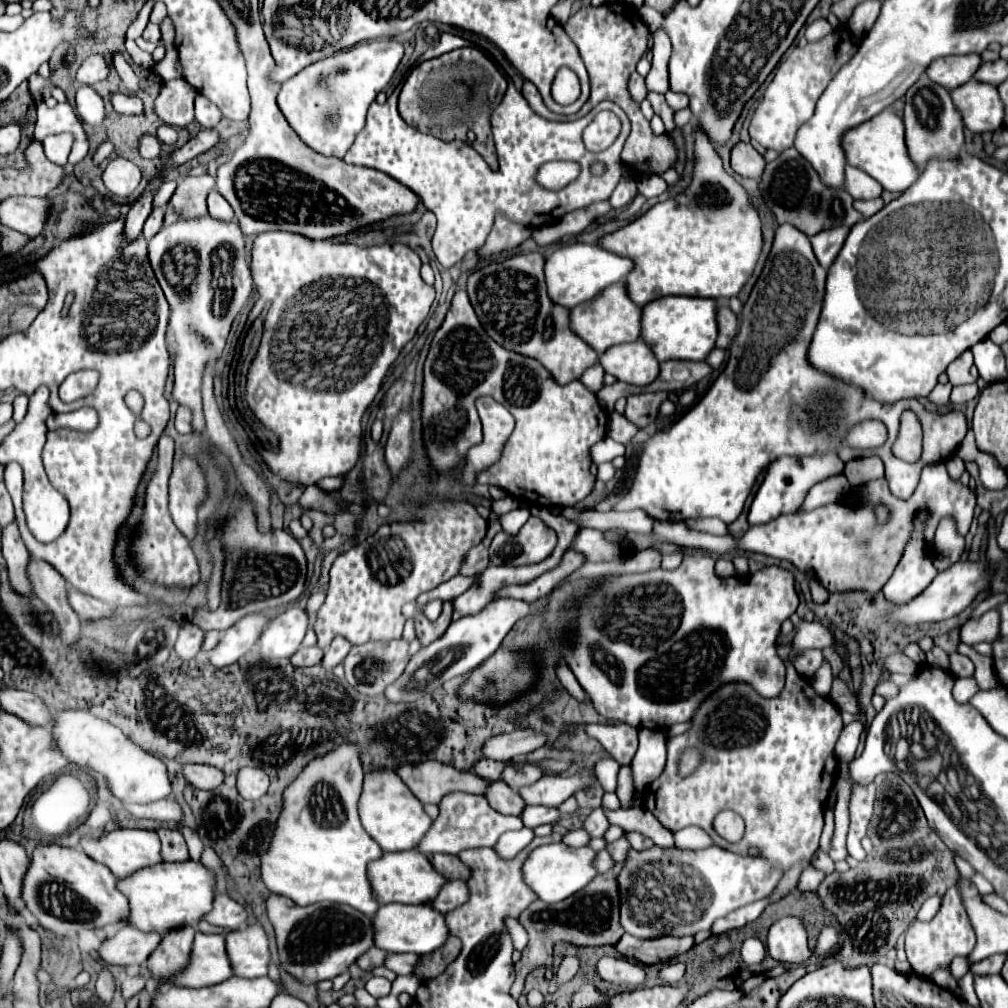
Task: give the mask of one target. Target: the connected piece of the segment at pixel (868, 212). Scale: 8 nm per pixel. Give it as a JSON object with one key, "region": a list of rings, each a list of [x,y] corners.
{"region":[[[879,197],[879,199],[867,199],[867,201],[855,201],[853,203],[853,207],[867,219],[867,217],[871,217],[871,215],[875,215],[879,209],[883,209],[883,199]]]}

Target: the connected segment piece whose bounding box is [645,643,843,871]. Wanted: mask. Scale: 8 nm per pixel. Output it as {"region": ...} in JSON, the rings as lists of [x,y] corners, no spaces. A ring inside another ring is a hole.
{"region":[[[787,643],[787,645],[777,645],[777,653],[779,653],[779,657],[783,659],[783,663],[787,665],[787,683],[785,683],[785,689],[781,691],[781,695],[771,697],[771,699],[761,697],[749,683],[741,683],[741,681],[725,683],[725,685],[721,685],[719,689],[715,689],[715,691],[697,707],[697,711],[695,711],[695,715],[693,715],[693,719],[691,719],[691,727],[689,727],[683,735],[677,735],[677,737],[669,737],[669,739],[667,739],[667,765],[665,765],[665,771],[661,773],[661,777],[659,777],[657,781],[653,781],[653,785],[647,787],[647,791],[645,791],[645,807],[659,819],[659,823],[661,823],[663,827],[667,827],[667,829],[671,829],[671,831],[679,831],[679,829],[683,829],[683,827],[687,827],[687,825],[701,827],[703,831],[707,831],[707,835],[709,835],[719,847],[729,849],[729,851],[739,853],[739,855],[745,855],[745,853],[747,853],[747,847],[755,845],[755,847],[761,849],[761,855],[763,855],[763,857],[771,859],[771,861],[777,863],[783,871],[787,871],[787,869],[789,869],[793,863],[797,863],[797,861],[803,861],[805,867],[807,867],[809,861],[811,861],[811,855],[813,855],[813,853],[817,851],[817,847],[819,847],[819,837],[821,837],[821,831],[823,831],[824,826],[825,803],[827,797],[829,797],[829,793],[831,793],[831,787],[833,787],[838,776],[839,761],[837,761],[837,757],[835,757],[835,743],[837,743],[839,733],[841,733],[841,729],[843,729],[843,721],[841,721],[841,713],[839,713],[839,709],[835,707],[835,703],[833,703],[827,695],[819,695],[819,693],[811,687],[811,681],[805,679],[805,677],[801,677],[801,675],[795,671],[793,663],[789,661],[791,643]],[[685,749],[697,749],[697,751],[701,753],[703,761],[699,763],[699,767],[697,767],[691,775],[681,777],[681,775],[679,775],[679,759],[681,759],[681,753],[683,753]],[[725,809],[733,809],[735,813],[739,813],[739,815],[745,819],[747,829],[745,829],[745,835],[743,835],[743,839],[741,839],[739,843],[729,843],[729,841],[725,841],[725,839],[719,837],[719,835],[715,833],[715,829],[713,829],[713,819],[715,819],[715,815],[717,815],[719,811],[725,811]]]}

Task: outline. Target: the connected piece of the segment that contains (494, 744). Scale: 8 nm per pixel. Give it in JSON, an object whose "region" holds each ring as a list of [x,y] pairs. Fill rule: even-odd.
{"region":[[[531,729],[527,731],[513,731],[503,735],[493,735],[483,743],[483,755],[497,761],[513,761],[523,753],[531,753],[545,745],[545,735],[535,733]]]}

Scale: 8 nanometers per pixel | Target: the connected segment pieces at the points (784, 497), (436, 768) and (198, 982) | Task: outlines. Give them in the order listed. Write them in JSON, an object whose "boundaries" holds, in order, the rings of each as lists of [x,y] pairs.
{"boundaries":[[[[825,453],[825,455],[813,455],[813,457],[779,457],[777,461],[773,461],[765,473],[765,479],[763,479],[753,503],[751,503],[749,525],[769,523],[769,521],[777,519],[779,515],[791,513],[797,507],[801,507],[805,495],[809,493],[809,489],[815,483],[841,473],[841,467],[833,465],[833,459],[837,459],[833,453]]],[[[429,759],[417,765],[401,765],[395,769],[405,785],[421,803],[439,803],[449,791],[465,791],[483,795],[489,781],[479,779],[473,773],[463,773],[451,765]]],[[[195,935],[187,967],[181,973],[171,977],[173,985],[183,987],[209,987],[233,977],[229,959],[225,955],[225,937],[223,935]]]]}

